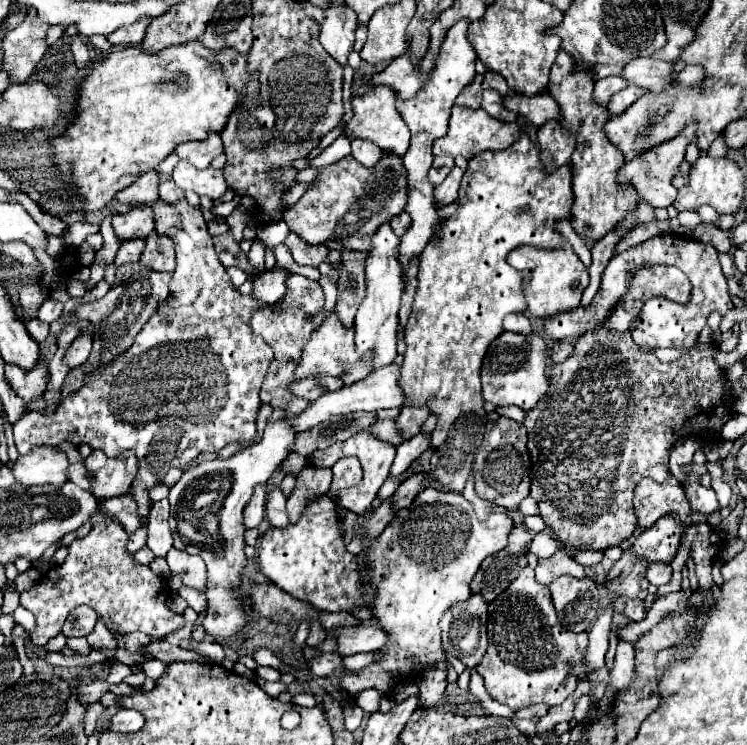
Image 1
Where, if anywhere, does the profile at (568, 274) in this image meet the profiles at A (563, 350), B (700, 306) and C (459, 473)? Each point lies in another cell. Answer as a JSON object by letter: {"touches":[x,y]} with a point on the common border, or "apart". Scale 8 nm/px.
{"A":"apart","B":{"touches":[561,313]},"C":{"touches":[529,246]}}

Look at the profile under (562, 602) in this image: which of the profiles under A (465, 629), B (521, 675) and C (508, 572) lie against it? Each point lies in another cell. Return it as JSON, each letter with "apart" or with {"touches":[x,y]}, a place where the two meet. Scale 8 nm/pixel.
{"A":"apart","B":{"touches":[558,618]},"C":"apart"}

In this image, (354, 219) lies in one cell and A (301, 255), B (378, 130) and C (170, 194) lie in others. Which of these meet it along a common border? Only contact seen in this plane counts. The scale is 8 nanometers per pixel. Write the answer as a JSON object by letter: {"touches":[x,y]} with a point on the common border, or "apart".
{"A":{"touches":[305,241]},"B":{"touches":[392,153]},"C":"apart"}

